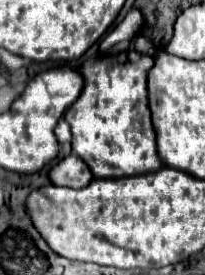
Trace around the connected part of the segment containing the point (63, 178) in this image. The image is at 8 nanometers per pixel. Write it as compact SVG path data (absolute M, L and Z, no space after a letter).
M69 155L61 159L49 173L53 185L69 187L69 189L83 189L93 181L89 167L77 155Z

